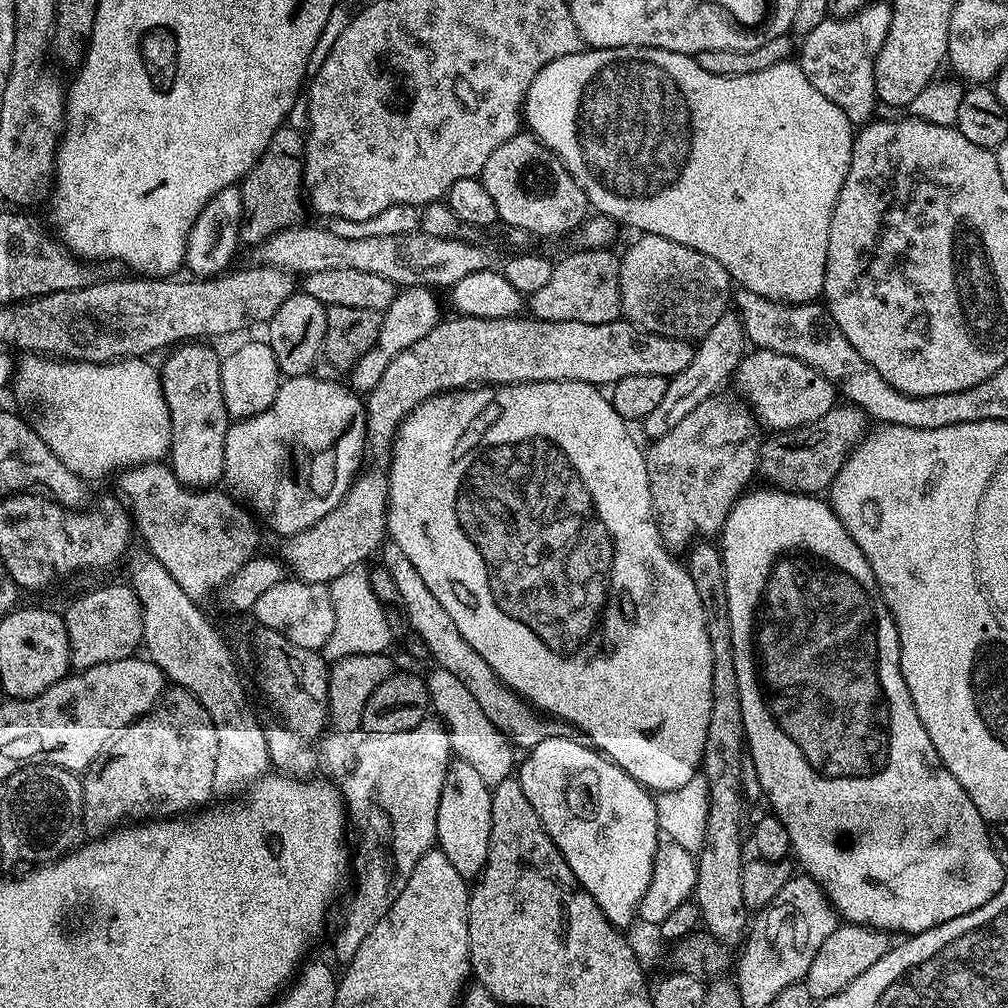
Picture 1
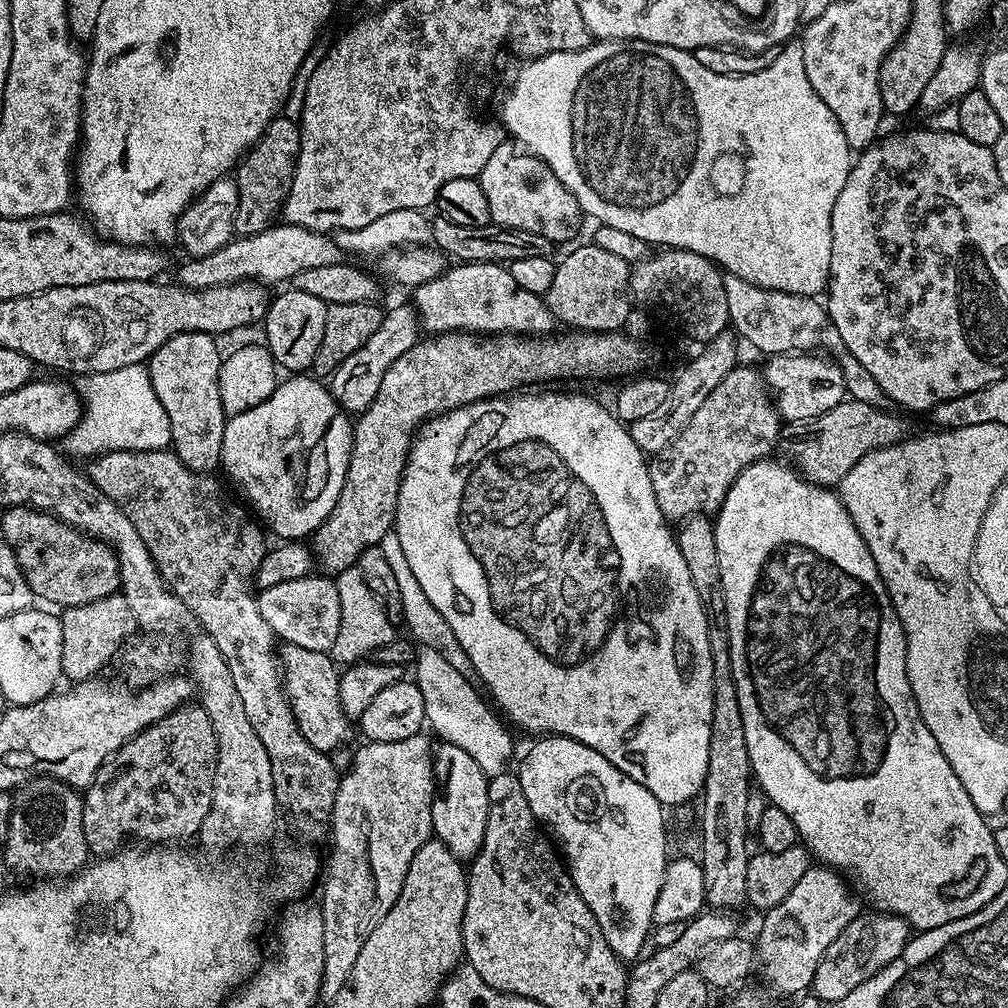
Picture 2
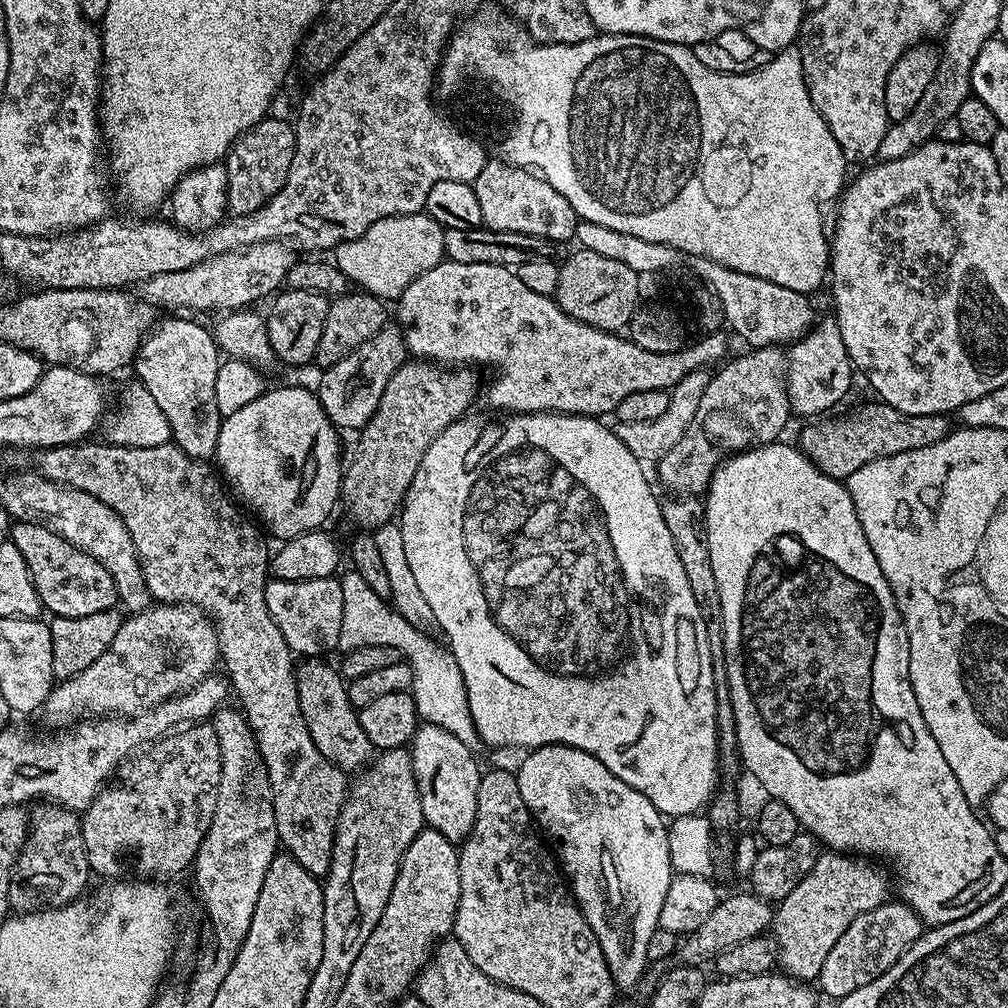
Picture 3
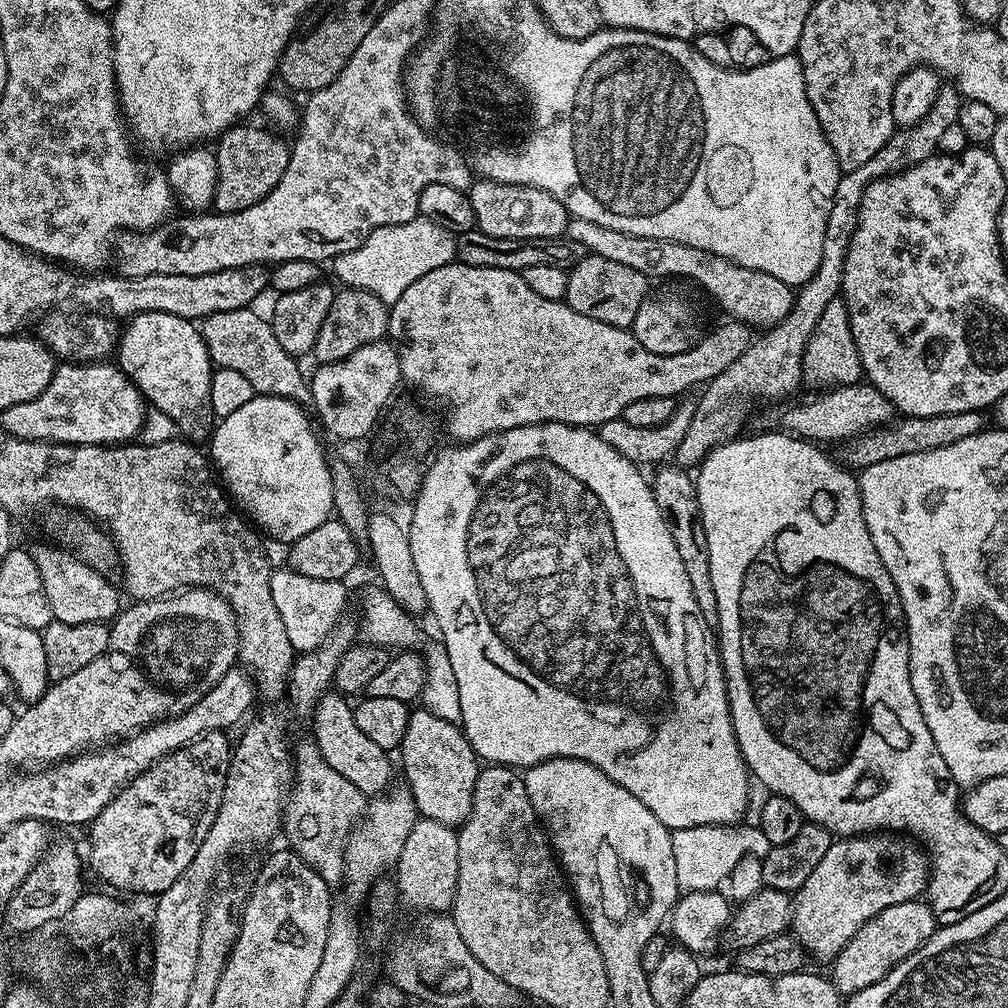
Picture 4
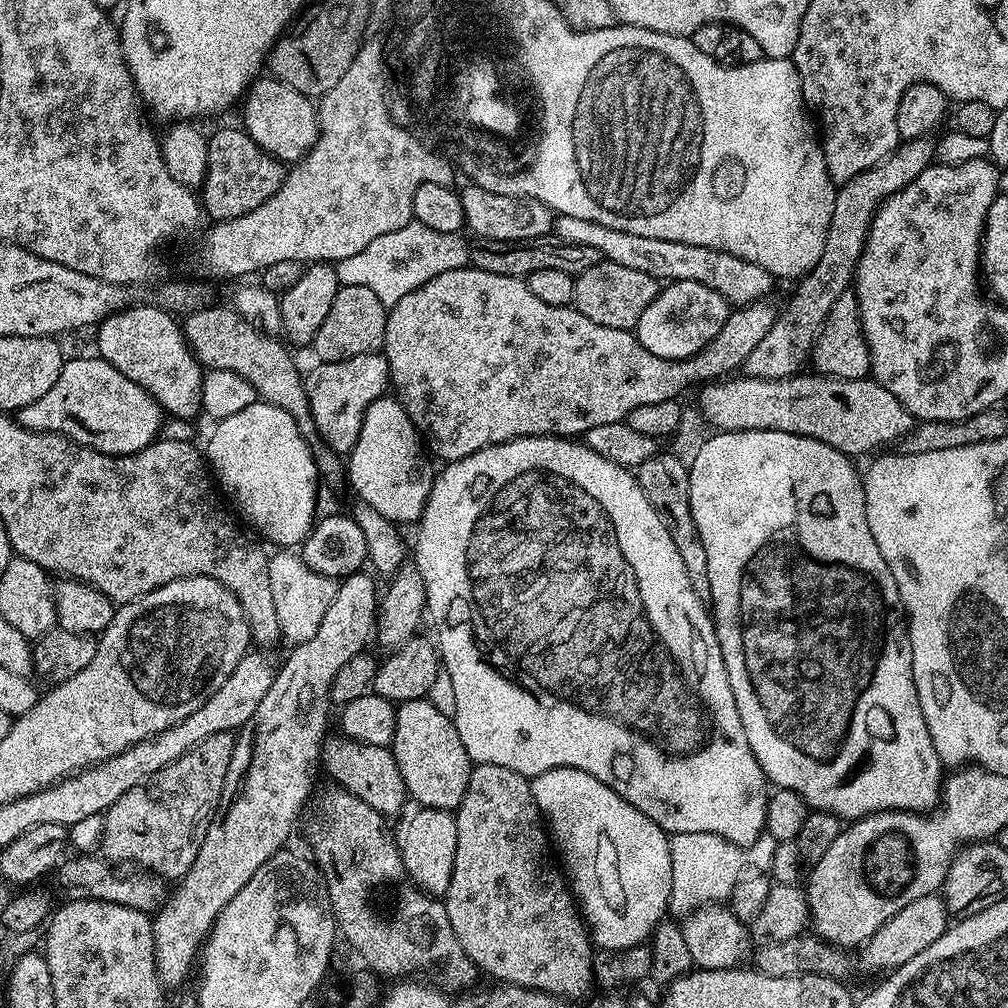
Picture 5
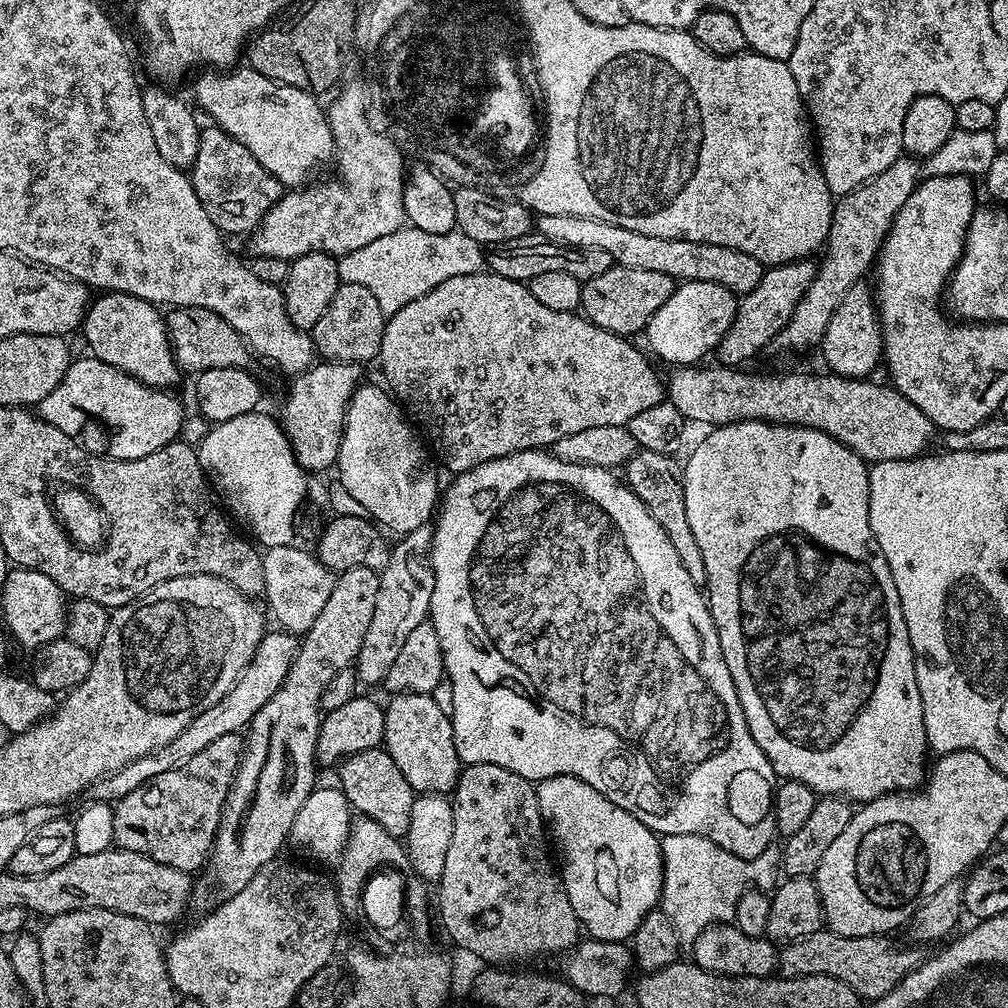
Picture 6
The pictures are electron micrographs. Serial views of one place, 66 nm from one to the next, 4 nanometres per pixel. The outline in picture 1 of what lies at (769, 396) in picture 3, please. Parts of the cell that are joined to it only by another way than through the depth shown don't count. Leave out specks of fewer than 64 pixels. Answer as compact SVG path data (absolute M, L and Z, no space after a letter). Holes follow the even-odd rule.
M724 395L711 396L702 406L694 406L670 434L662 434L646 448L654 519L665 548L676 554L683 553L697 538L715 537L736 499L758 472L761 425L739 395Z

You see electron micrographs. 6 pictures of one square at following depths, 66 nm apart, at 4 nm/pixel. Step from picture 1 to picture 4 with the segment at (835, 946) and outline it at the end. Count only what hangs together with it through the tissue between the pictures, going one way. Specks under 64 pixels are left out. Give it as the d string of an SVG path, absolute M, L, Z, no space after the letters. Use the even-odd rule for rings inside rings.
M917 898L910 902L898 902L898 906L886 906L882 914L874 914L846 946L837 954L836 959L831 961L830 979L832 985L840 992L841 997L852 996L858 990L866 990L866 986L874 986L898 962L910 958L914 950L918 950L933 934L936 933L938 925L936 916L932 913L932 907L923 899Z

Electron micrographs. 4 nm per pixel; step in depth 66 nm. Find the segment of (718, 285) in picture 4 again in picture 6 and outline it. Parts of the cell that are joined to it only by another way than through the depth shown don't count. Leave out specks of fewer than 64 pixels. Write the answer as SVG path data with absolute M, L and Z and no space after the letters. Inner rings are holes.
M574 214L544 215L535 221L537 233L544 239L565 246L595 246L610 254L613 265L631 269L658 270L668 274L676 282L697 280L718 282L726 290L743 294L754 290L764 277L765 265L759 264L750 254L726 246L714 246L710 242L686 242L678 238L658 238L655 234L626 230L626 226L614 226L614 222L602 222L598 218L586 218Z

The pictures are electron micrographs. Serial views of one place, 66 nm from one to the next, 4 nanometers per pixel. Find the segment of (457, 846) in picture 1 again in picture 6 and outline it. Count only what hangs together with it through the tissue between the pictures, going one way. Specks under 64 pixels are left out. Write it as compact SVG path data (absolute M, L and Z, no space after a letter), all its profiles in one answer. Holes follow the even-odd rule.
M402 692L393 695L391 699L392 701L384 708L384 751L390 754L390 758L394 758L398 770L402 770L402 778L410 782L413 793L451 793L462 771L454 746L451 715L442 711L430 694L423 696Z

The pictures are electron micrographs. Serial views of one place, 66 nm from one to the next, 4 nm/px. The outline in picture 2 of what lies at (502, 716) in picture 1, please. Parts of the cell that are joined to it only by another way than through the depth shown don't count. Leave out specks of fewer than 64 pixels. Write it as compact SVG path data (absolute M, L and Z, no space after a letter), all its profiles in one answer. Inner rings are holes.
M395 531L388 532L386 538L382 538L382 542L378 545L378 552L384 555L384 564L392 571L396 592L400 595L400 612L404 615L405 626L408 627L407 635L417 645L438 651L456 670L465 674L471 673L473 669L468 652L462 650L462 646L458 646L458 638L454 638L454 630L450 630L450 622L446 622L446 618L442 618L438 610L434 610L434 602L430 602L430 598L426 598L426 593L422 591L422 586L418 586L418 578L414 578L414 570L410 570L410 562L406 562L402 542L398 542Z

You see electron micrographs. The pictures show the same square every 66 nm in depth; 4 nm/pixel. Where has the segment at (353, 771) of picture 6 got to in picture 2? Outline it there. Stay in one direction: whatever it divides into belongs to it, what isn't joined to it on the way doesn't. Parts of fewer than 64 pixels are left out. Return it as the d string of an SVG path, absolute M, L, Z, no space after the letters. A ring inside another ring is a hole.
M281 643L278 648L280 671L284 678L284 692L292 707L302 738L319 752L335 753L339 744L348 740L350 721L340 697L341 669L327 652L306 650L306 646Z

